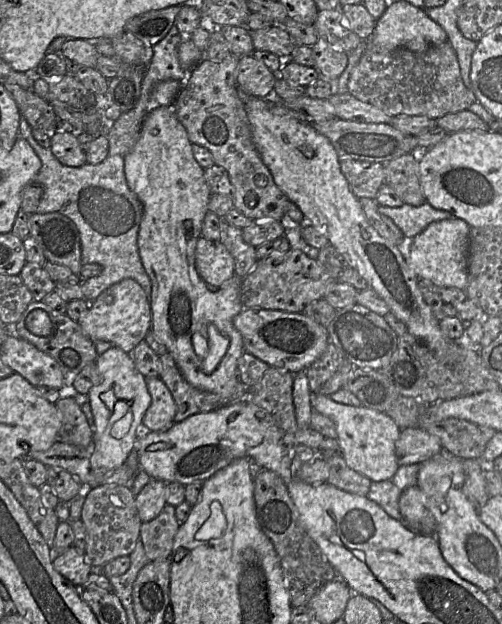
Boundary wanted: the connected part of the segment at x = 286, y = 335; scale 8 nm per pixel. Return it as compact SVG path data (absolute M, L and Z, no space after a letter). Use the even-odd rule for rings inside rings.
M243 308L233 323L242 336L246 352L270 367L293 374L305 371L322 355L330 342L327 328L302 312Z

